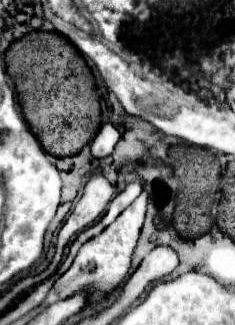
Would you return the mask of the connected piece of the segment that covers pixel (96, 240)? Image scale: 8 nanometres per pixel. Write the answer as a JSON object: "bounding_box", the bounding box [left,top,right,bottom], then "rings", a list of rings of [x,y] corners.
{"bounding_box":[42,191,150,309],"rings":[[[142,191],[140,197],[134,199],[134,203],[130,207],[126,207],[116,219],[112,225],[108,225],[102,233],[94,235],[92,239],[88,239],[78,255],[74,257],[74,263],[70,265],[70,269],[54,283],[54,287],[50,289],[50,293],[46,295],[46,299],[42,301],[42,309],[46,305],[52,305],[60,299],[66,299],[70,297],[72,293],[76,293],[78,289],[84,289],[84,287],[90,287],[90,301],[98,301],[102,297],[106,297],[112,289],[120,287],[128,269],[130,269],[130,259],[132,259],[132,251],[136,247],[136,241],[138,241],[138,235],[140,235],[140,229],[142,229],[142,223],[144,223],[144,213],[146,213],[146,205],[148,205],[148,199],[150,199],[150,193],[148,191]]]}

